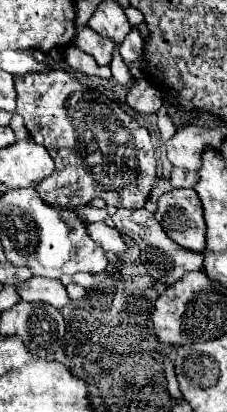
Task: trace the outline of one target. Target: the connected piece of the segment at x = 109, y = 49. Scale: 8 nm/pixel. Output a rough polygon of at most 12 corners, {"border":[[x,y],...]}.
{"border":[[88,25],[78,27],[74,43],[98,66],[111,63],[116,47]]}

